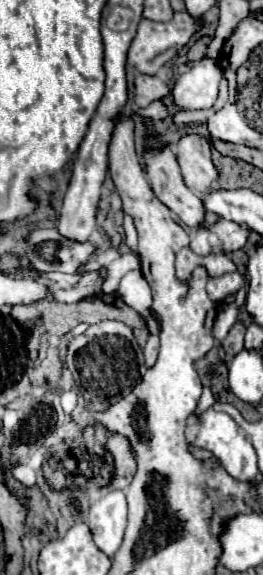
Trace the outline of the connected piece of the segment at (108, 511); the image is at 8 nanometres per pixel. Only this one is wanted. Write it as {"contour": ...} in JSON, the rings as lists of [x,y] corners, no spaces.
{"contour":[[[110,491],[92,503],[86,517],[96,547],[110,559],[122,545],[126,529],[126,497],[122,491]]]}

